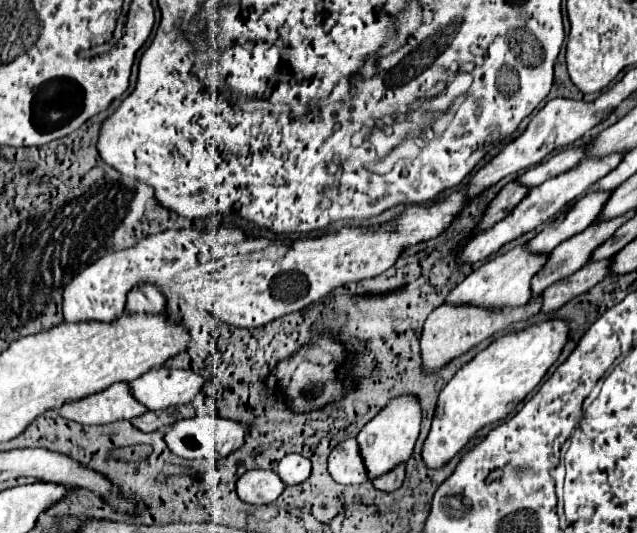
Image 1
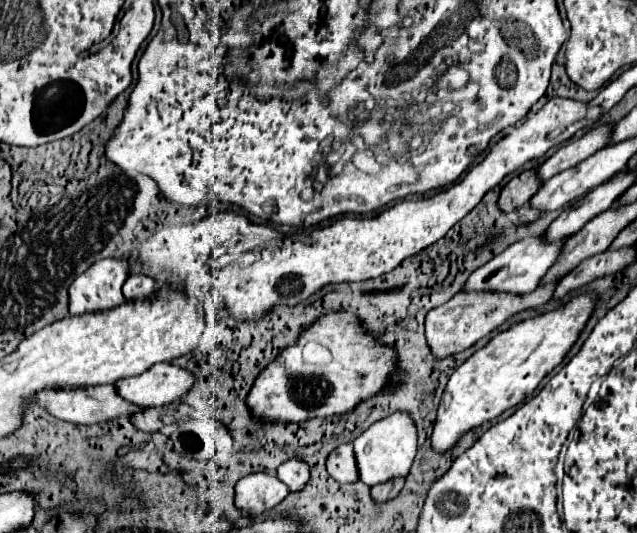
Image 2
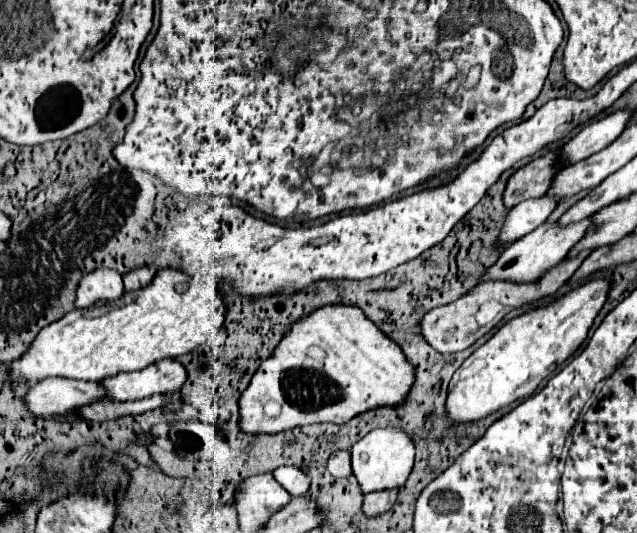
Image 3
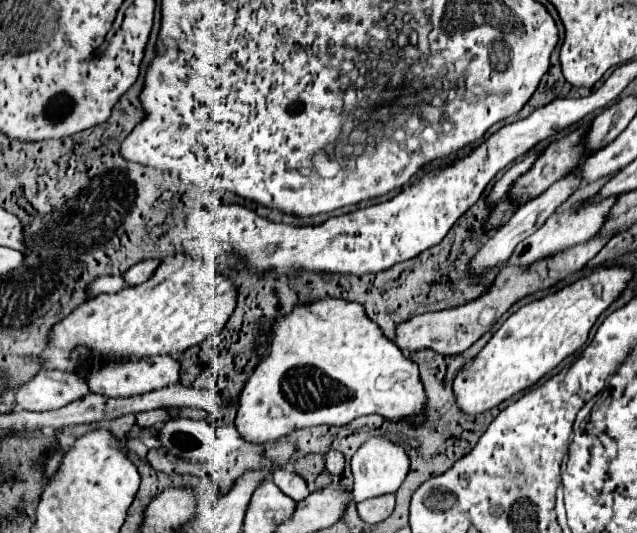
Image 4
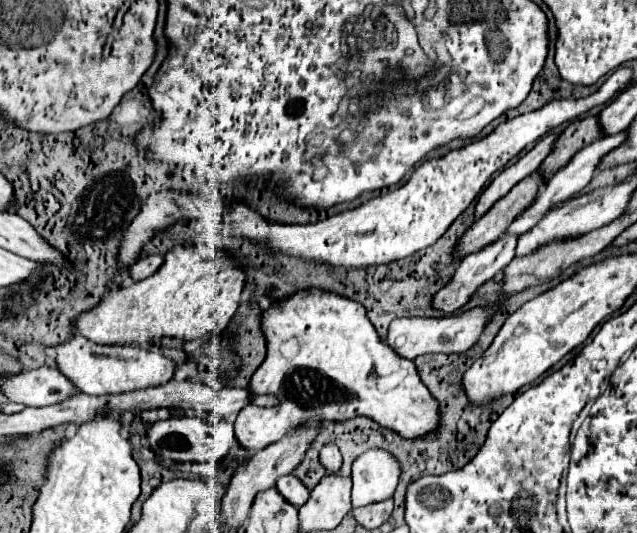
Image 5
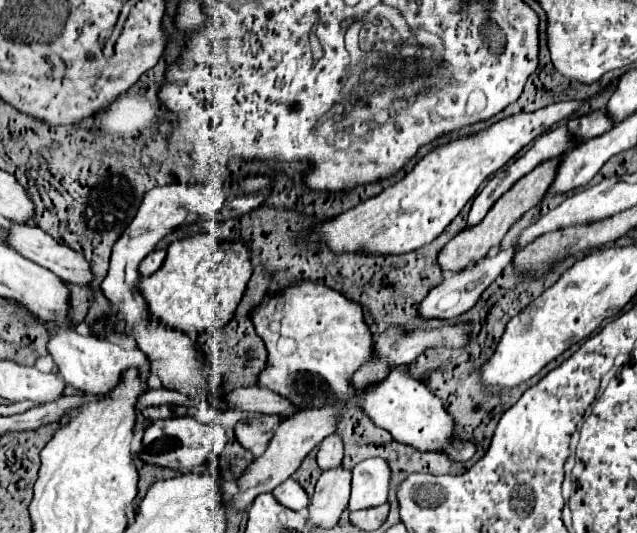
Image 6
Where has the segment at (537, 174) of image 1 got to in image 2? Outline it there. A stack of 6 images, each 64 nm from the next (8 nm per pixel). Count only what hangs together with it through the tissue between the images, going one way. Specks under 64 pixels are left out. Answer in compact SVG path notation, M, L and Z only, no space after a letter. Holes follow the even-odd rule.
M598 126L598 128L590 130L588 134L584 134L582 138L570 140L568 144L564 144L546 162L542 162L540 166L536 166L538 180L544 182L544 180L556 176L558 172L574 168L576 164L580 164L582 160L586 160L588 156L592 156L594 152L598 152L600 148L604 148L604 144L608 142L608 136L610 136L610 128L612 126Z

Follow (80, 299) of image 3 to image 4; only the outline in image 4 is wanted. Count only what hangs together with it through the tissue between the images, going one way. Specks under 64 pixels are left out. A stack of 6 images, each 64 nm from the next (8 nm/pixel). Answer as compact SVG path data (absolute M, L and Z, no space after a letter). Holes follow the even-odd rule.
M98 276L88 284L88 296L100 296L100 294L116 294L124 288L122 276Z

